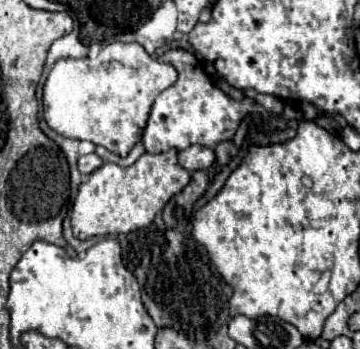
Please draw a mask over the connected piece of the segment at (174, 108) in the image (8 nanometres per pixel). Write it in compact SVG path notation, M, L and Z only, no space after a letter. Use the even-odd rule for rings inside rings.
M168 50L164 52L158 60L172 64L178 70L178 80L166 88L154 102L142 144L148 154L160 154L170 148L184 150L192 144L200 144L206 148L216 148L218 142L234 140L234 134L242 120L252 114L260 114L262 118L268 120L266 110L252 98L242 98L242 100L232 100L228 98L210 78L206 72L202 72L202 66L190 54L188 50Z

